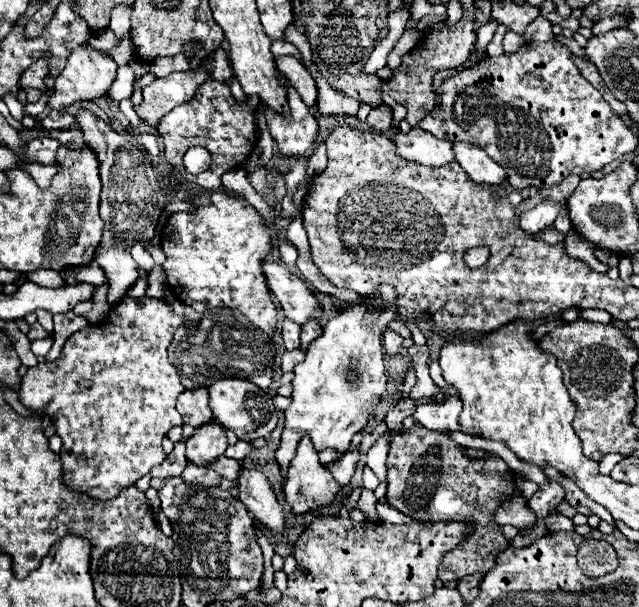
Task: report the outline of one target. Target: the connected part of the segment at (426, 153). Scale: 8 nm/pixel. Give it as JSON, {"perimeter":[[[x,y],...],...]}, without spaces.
{"perimeter":[[[418,126],[412,128],[406,136],[398,132],[394,142],[398,146],[396,148],[398,156],[402,156],[404,160],[412,160],[428,166],[442,166],[454,160],[452,142],[430,136],[430,132],[424,132]]]}

